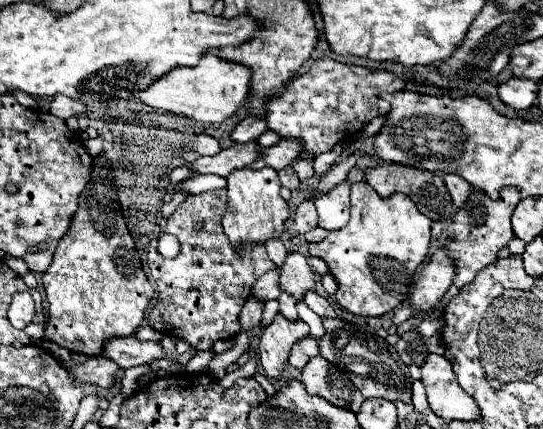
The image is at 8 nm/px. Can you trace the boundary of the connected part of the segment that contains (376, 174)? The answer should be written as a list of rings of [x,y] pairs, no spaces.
[[[384,163],[380,167],[368,167],[364,171],[364,179],[374,187],[374,191],[378,195],[392,195],[396,191],[408,195],[416,203],[416,207],[430,219],[450,219],[454,215],[452,197],[438,173],[428,173],[428,171],[420,171],[416,167],[404,167],[398,163],[396,165]]]

